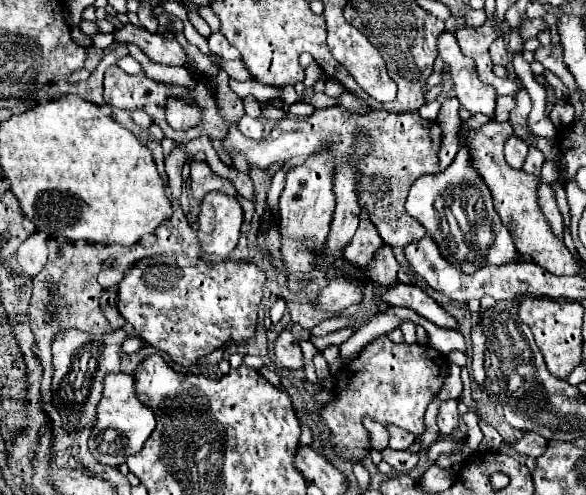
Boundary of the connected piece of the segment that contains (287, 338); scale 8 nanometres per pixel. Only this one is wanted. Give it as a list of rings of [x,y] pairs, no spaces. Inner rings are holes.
[[[283,330],[275,342],[273,342],[273,352],[275,358],[285,366],[285,368],[303,368],[303,360],[301,360],[301,348],[297,338],[289,332]]]

